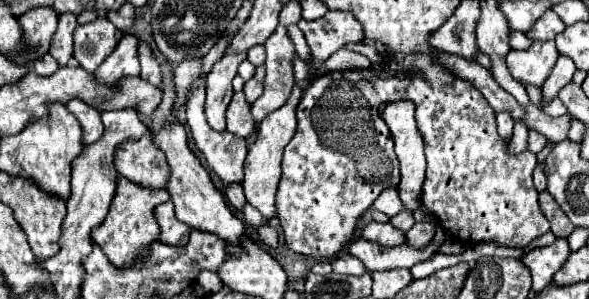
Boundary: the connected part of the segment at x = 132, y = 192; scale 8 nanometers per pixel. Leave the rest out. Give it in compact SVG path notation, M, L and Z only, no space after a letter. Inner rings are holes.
M119 176L117 192L115 192L115 198L111 202L109 214L105 216L103 224L99 224L91 234L95 244L101 246L101 250L105 252L105 256L109 258L109 262L113 266L131 268L139 260L145 260L145 254L149 252L151 244L159 240L159 224L155 222L153 210L155 210L155 206L159 206L159 204L163 204L167 200L169 200L167 190L141 188L141 186L133 184L133 182L129 182L127 178Z

